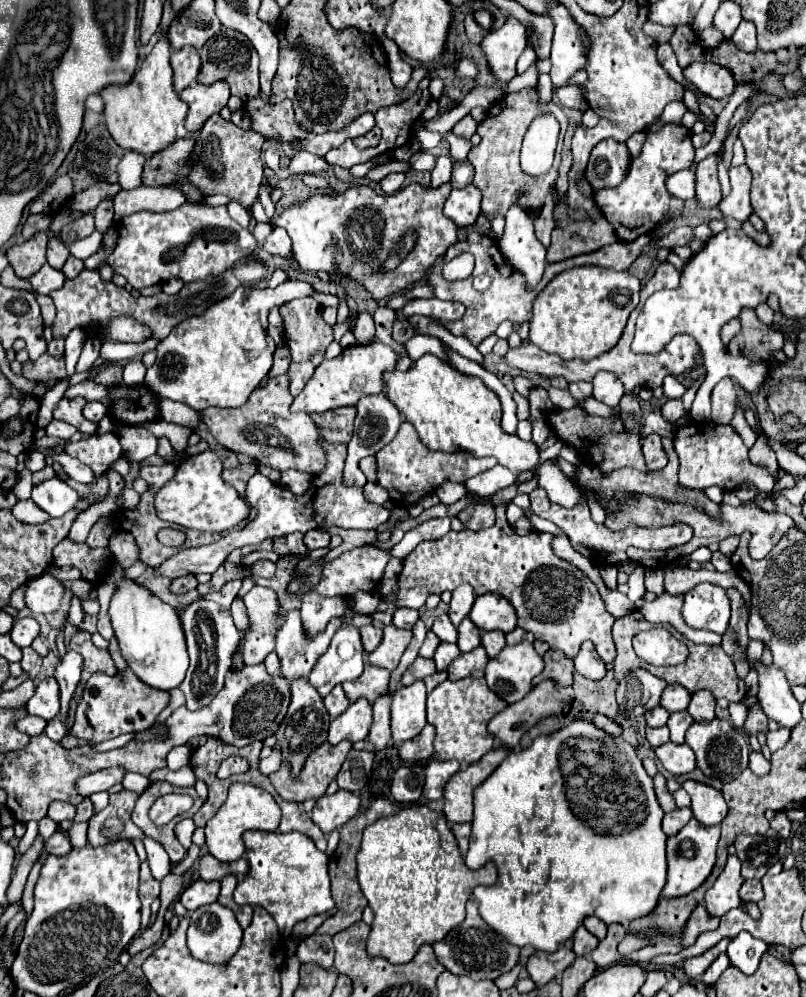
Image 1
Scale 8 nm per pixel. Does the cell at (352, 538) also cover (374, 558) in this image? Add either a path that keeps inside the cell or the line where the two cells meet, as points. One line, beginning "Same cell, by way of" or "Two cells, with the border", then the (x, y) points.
Two cells, with the border (324, 562), (333, 561), (334, 559), (336, 559), (336, 557), (342, 555), (342, 553), (352, 550), (353, 548), (372, 544)

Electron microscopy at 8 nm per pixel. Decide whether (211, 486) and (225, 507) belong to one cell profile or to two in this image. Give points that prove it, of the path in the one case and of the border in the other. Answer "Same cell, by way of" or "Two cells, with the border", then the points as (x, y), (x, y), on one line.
Same cell, by way of (213, 497)

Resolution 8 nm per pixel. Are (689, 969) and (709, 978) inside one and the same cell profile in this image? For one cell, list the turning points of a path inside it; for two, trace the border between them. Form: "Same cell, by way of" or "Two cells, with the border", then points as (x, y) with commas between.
Two cells, with the border (698, 982), (699, 978), (701, 978), (701, 976), (704, 974), (704, 971), (706, 971), (706, 969), (722, 953), (726, 952)

